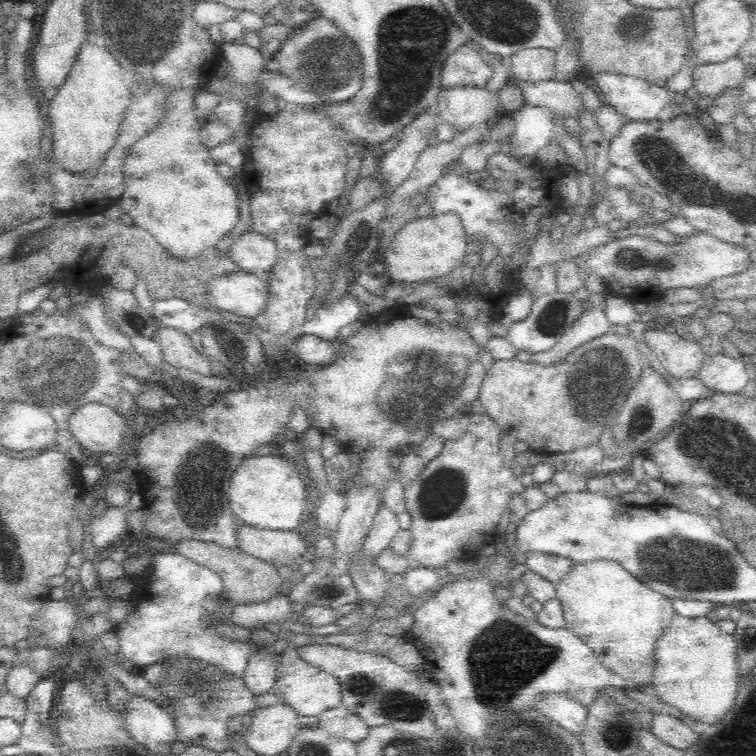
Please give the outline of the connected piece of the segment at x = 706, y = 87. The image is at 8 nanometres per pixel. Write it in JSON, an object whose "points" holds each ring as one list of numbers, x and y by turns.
{"points":[[736,56,718,64,701,64,693,70,693,88,710,101,726,90,740,86,746,78,744,63]]}

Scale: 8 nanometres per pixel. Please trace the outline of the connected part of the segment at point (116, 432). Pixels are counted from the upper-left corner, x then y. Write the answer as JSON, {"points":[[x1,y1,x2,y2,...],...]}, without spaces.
{"points":[[89,402,80,405,71,415,68,421,68,439,75,447,86,449,93,454,118,453,118,444,124,438,125,416,112,407,99,402]]}

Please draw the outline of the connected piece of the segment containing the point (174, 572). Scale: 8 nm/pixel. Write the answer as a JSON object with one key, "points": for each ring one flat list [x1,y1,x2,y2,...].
{"points":[[166,552,166,554,153,556,149,569,153,570,153,574,146,574,142,578,139,576,133,577,136,586,130,602,135,616,130,620,126,620,120,629,115,629,120,643,119,652,124,654,124,658,132,662,136,666,136,670,140,671,156,662,188,656,200,662,216,666,221,672,242,677,248,660,259,648,250,641,230,640,230,638,224,637,220,633,213,636,205,631,209,625,205,620,208,613,204,605,208,597,219,597,223,588,218,572,175,552]]}

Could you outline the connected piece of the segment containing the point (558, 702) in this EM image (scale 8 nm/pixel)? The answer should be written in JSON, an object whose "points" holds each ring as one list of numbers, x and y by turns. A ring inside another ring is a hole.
{"points":[[557,692,542,696,533,708,576,736,583,732,588,716,587,707]]}

